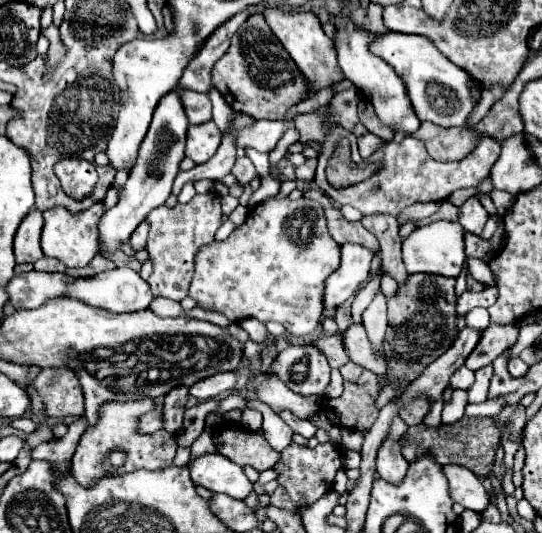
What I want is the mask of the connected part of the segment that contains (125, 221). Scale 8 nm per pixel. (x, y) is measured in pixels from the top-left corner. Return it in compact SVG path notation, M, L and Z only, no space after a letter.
M171 91L161 99L153 113L153 121L149 125L149 131L139 147L137 163L133 165L133 171L129 173L129 179L125 183L125 189L119 197L119 203L109 209L101 221L99 221L99 239L101 239L101 251L117 251L121 243L127 243L131 233L137 229L137 225L153 211L155 207L163 205L167 197L171 195L171 187L175 181L175 175L179 173L179 163L185 157L185 135L187 135L187 117L185 109L179 101L177 91Z

